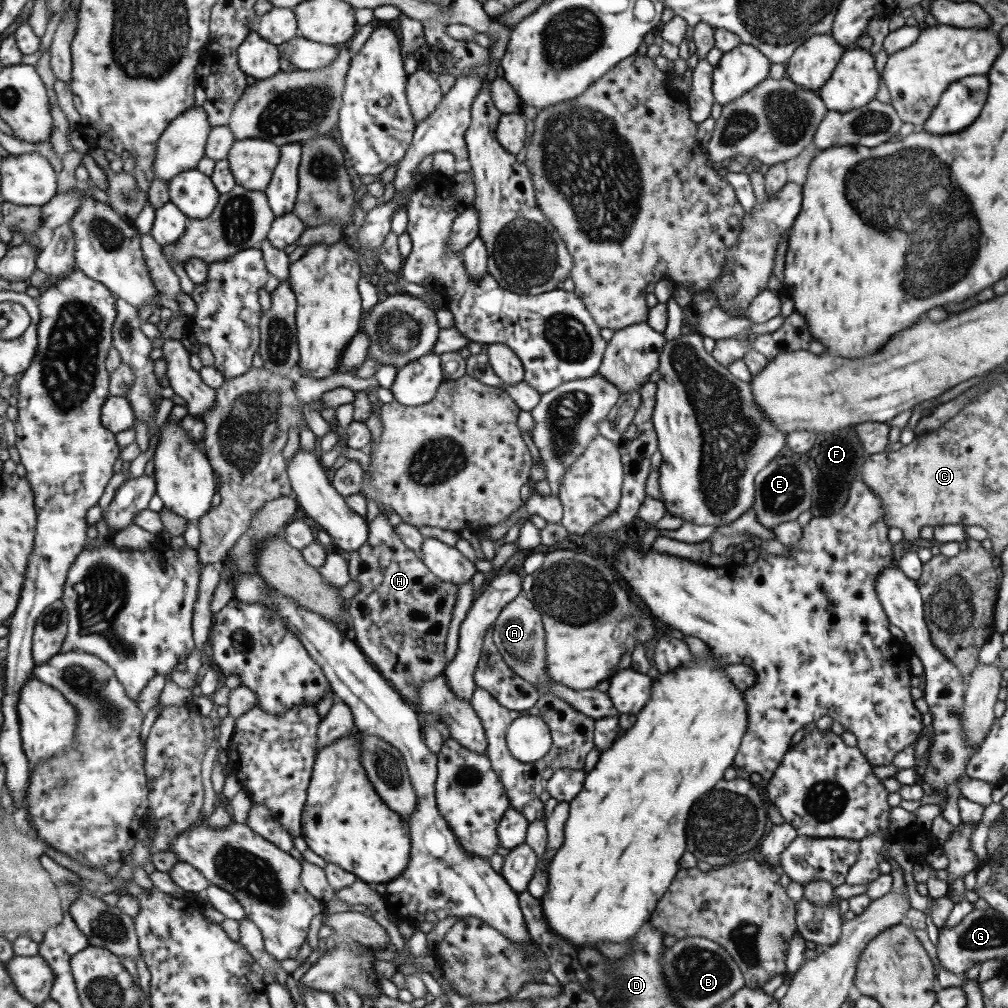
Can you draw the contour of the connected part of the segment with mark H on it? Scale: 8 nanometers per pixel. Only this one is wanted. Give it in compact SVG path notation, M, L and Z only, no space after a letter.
M379 513L369 524L364 544L348 553L346 563L351 581L359 584L359 590L346 602L349 616L350 637L380 675L388 681L400 696L414 707L418 699L418 688L422 682L435 678L447 663L444 645L453 606L458 595L458 586L443 582L422 563L410 548L407 548L395 534L393 526L387 523L385 513Z

